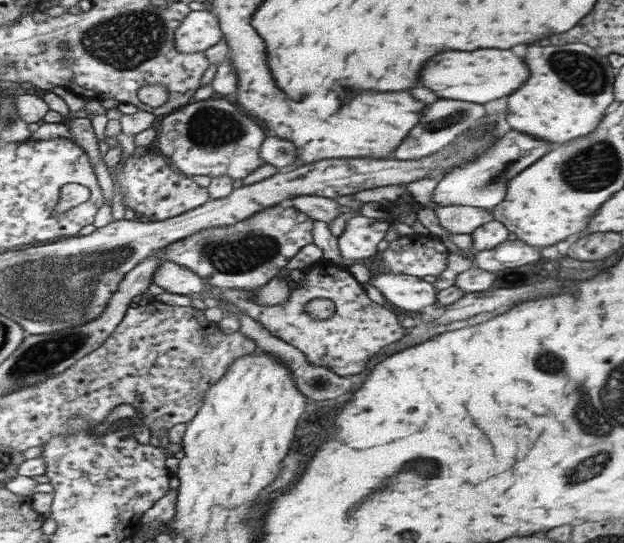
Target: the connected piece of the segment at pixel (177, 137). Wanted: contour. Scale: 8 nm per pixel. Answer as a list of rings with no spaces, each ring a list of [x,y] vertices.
[[[214,96],[189,103],[161,118],[158,144],[161,155],[170,157],[173,166],[184,175],[207,175],[210,178],[233,177],[235,181],[249,177],[266,163],[261,147],[266,130],[239,105]]]

